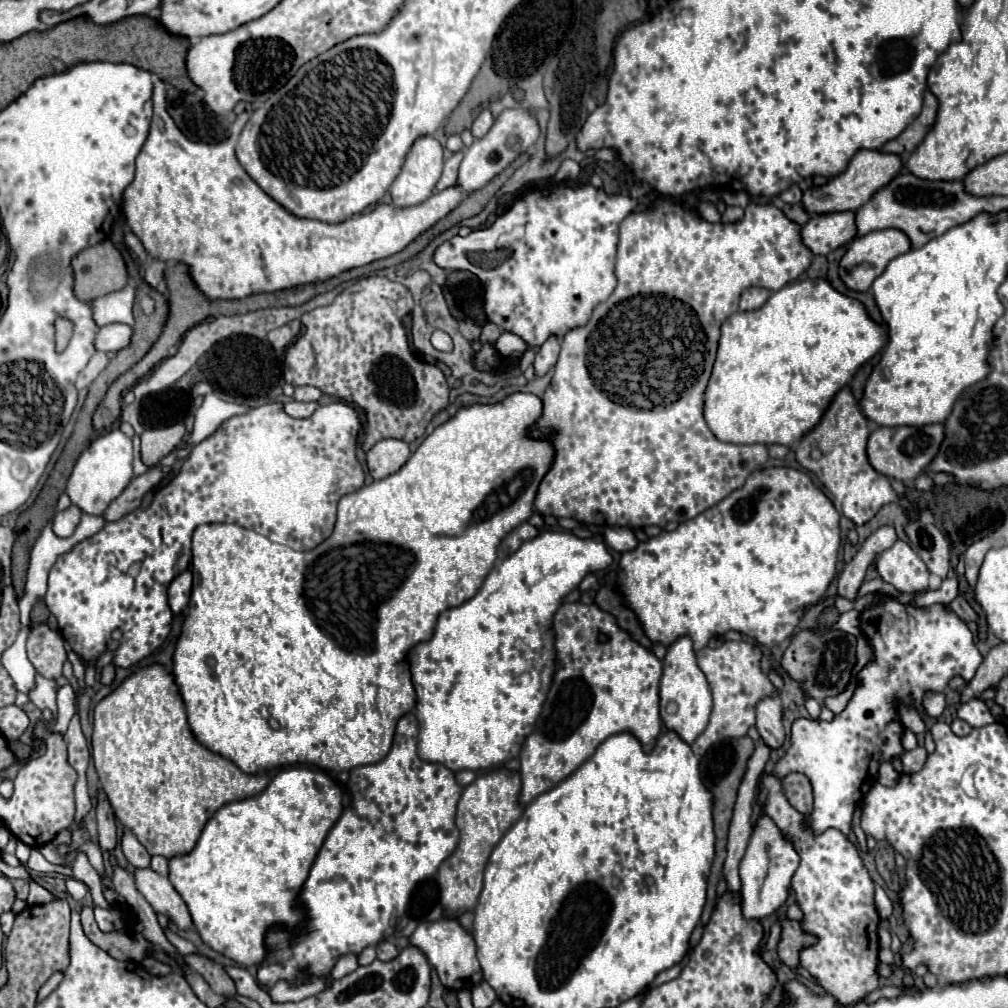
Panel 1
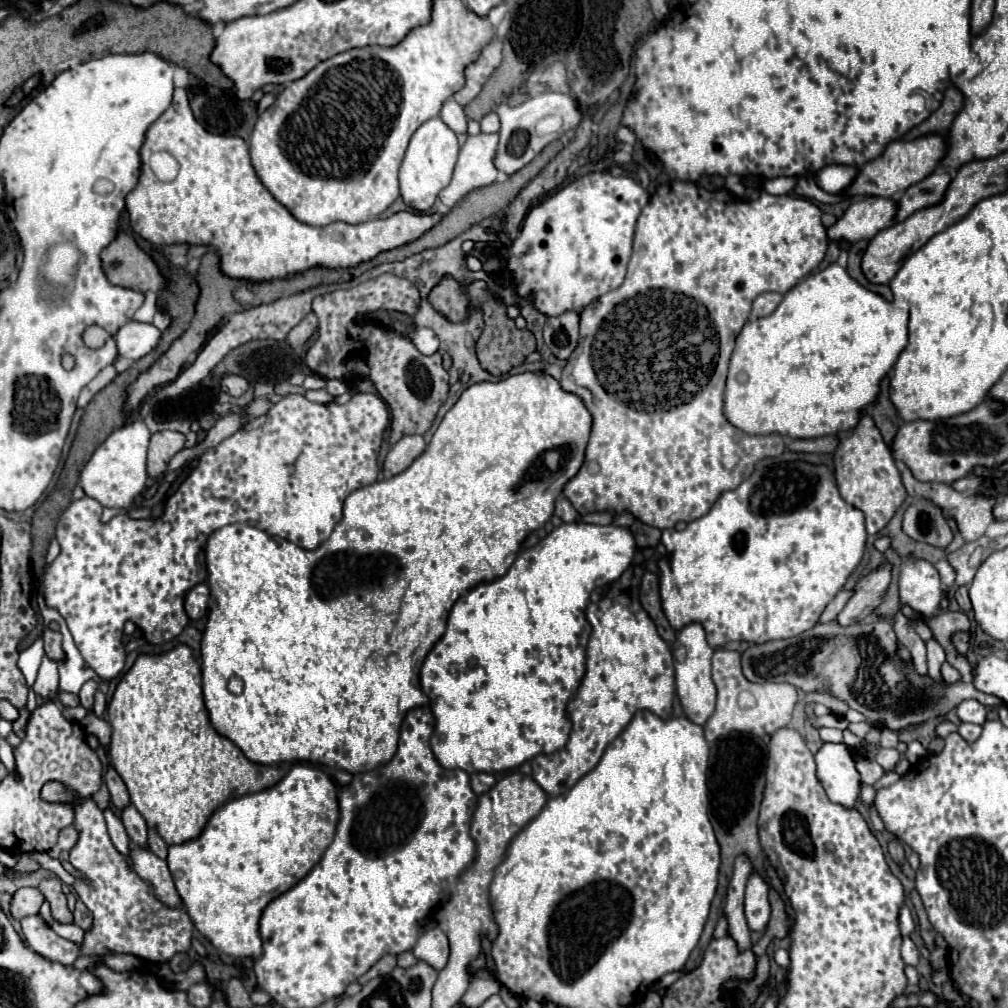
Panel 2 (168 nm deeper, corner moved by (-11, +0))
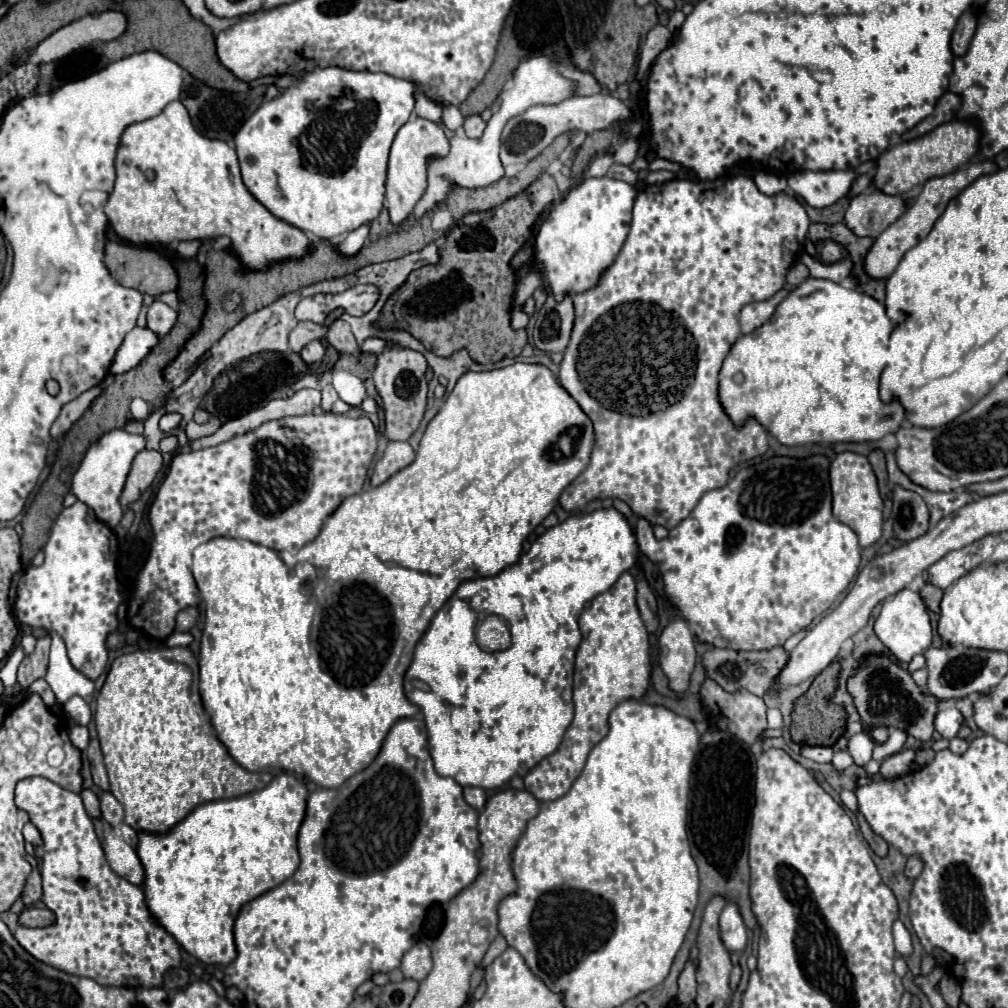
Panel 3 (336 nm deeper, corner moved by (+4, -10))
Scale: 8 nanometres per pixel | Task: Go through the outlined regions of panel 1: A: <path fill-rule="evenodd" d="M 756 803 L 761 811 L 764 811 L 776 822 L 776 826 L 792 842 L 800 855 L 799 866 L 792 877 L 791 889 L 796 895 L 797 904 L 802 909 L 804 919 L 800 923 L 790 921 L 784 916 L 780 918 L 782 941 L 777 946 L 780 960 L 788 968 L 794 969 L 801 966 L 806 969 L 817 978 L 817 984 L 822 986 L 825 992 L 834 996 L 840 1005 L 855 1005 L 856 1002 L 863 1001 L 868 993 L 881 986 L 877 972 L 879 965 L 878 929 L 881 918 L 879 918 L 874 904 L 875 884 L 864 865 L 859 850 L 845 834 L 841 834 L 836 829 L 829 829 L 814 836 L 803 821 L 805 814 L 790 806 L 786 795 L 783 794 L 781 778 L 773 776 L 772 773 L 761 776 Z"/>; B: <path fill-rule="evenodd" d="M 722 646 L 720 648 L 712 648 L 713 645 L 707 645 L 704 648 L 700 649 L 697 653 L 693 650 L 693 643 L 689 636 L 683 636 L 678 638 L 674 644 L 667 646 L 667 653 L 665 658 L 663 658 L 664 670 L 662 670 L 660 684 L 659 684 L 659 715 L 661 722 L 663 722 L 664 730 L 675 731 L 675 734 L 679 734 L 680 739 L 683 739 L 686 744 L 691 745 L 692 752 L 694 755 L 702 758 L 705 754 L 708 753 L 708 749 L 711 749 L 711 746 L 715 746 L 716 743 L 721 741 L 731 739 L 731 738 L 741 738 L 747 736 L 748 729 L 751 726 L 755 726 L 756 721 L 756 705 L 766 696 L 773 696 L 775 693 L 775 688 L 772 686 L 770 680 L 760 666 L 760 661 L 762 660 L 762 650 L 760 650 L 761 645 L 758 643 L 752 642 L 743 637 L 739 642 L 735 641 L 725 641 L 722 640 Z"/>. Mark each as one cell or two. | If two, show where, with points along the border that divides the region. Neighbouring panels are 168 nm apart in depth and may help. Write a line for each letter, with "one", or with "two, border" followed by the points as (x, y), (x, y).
A: two, border (801, 923), (800, 925), (817, 939), (813, 945), (806, 947), (799, 954), (800, 965)
B: two, border (695, 653), (697, 666), (709, 685), (712, 706), (707, 725), (691, 745)

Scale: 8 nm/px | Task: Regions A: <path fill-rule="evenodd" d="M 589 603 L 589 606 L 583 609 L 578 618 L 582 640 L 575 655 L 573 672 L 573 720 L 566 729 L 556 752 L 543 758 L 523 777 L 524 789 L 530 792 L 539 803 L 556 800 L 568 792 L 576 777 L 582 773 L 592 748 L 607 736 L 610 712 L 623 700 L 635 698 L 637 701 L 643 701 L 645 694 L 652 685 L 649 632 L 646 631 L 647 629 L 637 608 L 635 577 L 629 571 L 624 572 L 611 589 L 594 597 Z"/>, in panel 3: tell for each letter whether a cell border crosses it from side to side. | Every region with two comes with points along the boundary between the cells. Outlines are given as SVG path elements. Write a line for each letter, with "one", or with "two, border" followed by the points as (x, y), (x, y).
A: one

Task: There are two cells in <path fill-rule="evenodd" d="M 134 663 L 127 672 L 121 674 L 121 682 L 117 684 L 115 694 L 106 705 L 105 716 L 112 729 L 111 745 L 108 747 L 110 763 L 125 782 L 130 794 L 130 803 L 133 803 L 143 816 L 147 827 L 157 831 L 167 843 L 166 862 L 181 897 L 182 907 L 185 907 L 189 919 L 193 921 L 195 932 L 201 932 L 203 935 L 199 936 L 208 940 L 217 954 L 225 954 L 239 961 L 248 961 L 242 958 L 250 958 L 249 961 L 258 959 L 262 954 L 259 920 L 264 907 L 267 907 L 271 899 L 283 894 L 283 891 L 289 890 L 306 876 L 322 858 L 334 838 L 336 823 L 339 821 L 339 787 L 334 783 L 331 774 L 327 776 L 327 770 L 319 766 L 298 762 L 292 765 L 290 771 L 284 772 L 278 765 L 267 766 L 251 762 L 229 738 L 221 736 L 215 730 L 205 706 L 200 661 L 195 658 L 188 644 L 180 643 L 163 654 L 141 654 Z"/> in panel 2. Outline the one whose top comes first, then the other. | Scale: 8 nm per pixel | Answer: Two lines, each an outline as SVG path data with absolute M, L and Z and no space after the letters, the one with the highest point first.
M180 643L163 654L141 654L134 663L121 674L121 682L106 705L105 716L112 729L108 755L127 786L130 803L167 845L197 839L211 814L223 803L265 790L284 778L285 772L278 765L251 762L229 738L215 730L205 706L200 661L188 644Z
M301 762L292 765L284 778L273 786L223 803L209 817L197 839L168 845L166 862L197 934L208 940L217 954L239 961L258 959L262 954L260 915L271 899L283 894L306 876L331 844L339 821L338 785L319 766Z

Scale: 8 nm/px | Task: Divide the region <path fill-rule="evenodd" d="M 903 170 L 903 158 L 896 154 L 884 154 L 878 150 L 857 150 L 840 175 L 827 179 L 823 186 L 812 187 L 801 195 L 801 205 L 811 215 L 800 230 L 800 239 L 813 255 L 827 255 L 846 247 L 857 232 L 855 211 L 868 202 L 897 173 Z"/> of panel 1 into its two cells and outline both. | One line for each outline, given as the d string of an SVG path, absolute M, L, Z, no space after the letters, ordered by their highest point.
M857 150L840 175L827 179L823 186L814 186L803 192L801 205L809 215L856 211L901 170L903 170L903 158L896 157L896 154L884 154L878 150Z
M855 211L811 215L800 230L800 239L813 255L827 255L855 239Z

